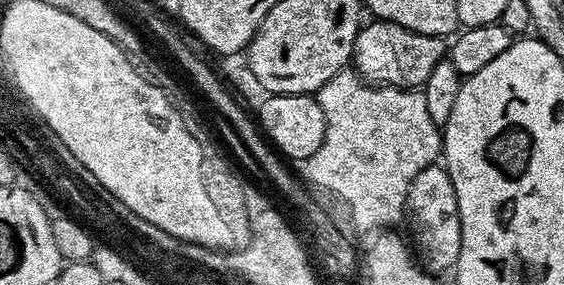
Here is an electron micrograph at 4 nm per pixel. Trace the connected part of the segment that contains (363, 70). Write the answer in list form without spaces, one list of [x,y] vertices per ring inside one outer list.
[[[374,19],[362,25],[357,33],[353,66],[358,75],[370,83],[413,90],[422,87],[436,64],[444,61],[449,50],[445,42],[446,39],[440,35],[415,33],[394,22]]]

